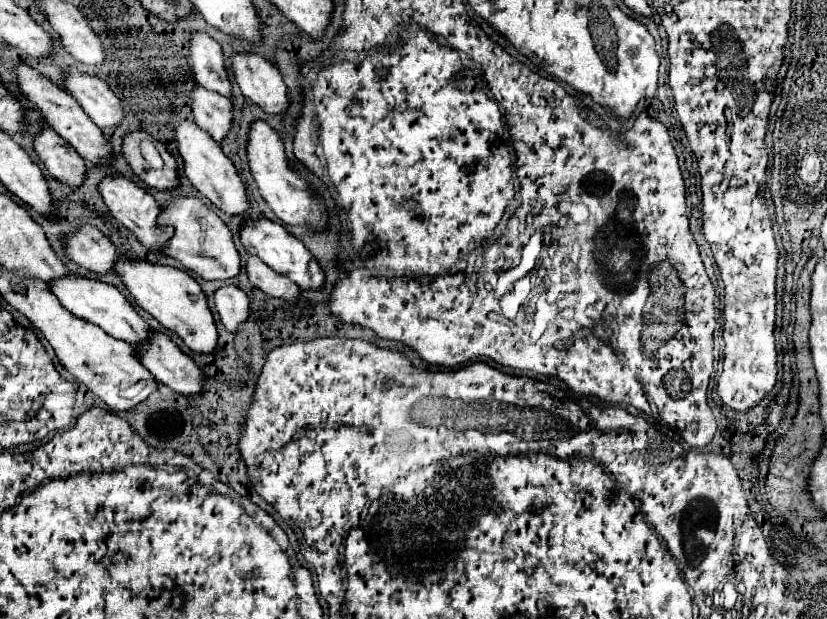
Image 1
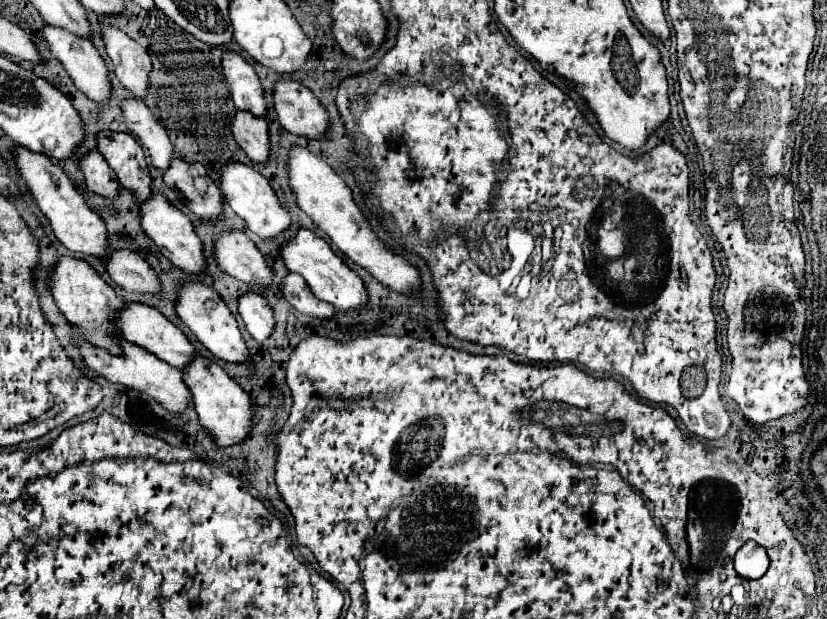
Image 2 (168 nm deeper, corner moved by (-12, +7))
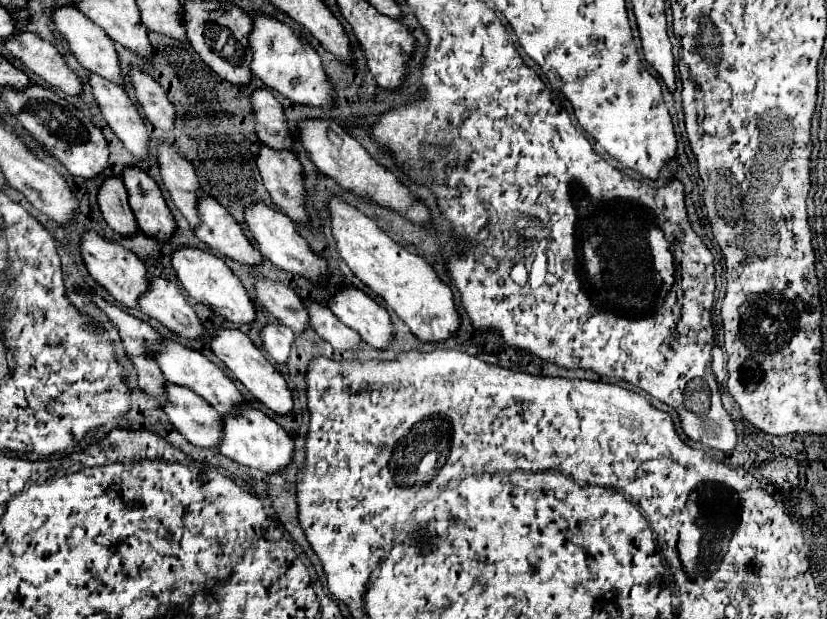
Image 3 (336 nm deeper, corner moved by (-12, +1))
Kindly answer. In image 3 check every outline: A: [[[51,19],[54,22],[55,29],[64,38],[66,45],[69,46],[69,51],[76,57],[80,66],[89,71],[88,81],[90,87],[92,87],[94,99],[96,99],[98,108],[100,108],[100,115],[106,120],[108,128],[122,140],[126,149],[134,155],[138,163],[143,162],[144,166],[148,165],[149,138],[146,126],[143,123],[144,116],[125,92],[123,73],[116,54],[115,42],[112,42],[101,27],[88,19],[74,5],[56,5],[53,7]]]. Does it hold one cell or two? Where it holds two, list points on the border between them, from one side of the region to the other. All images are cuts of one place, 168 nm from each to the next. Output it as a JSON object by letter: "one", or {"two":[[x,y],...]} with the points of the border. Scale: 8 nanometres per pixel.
{"A":{"two":[[89,72],[94,71],[122,86]]}}

